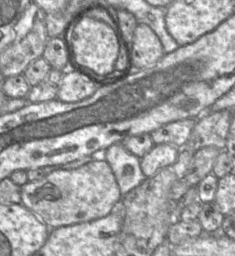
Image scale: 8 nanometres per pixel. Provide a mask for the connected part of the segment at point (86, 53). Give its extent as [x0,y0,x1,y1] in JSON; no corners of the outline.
[71,18,118,77]

